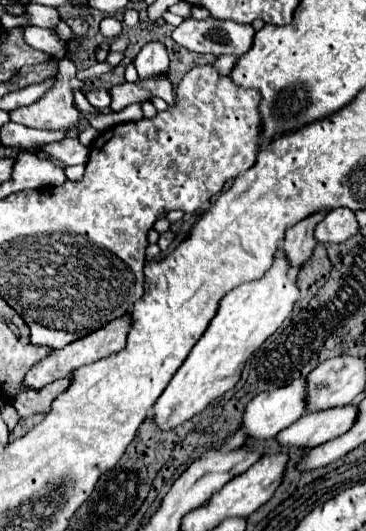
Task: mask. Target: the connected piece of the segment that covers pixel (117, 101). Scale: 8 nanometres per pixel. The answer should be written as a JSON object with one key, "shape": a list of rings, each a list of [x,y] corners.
{"shape":[[[124,82],[124,84],[118,84],[118,86],[112,86],[110,90],[110,110],[112,112],[120,112],[124,110],[128,104],[134,104],[134,102],[140,102],[142,100],[142,94],[146,94],[146,90],[142,90],[142,82]]]}

